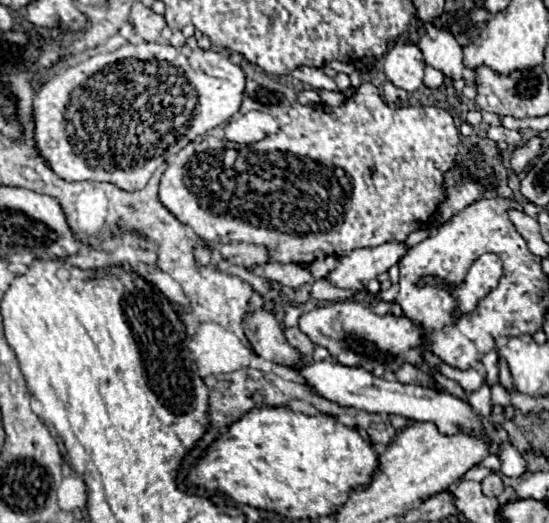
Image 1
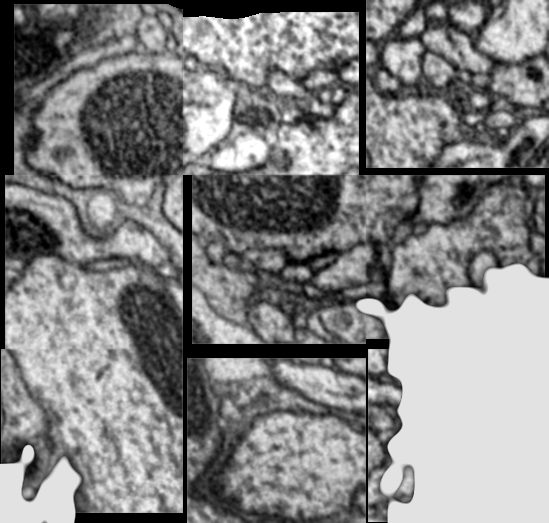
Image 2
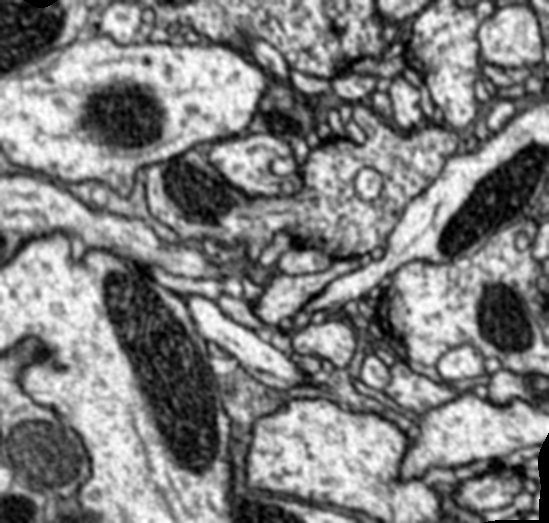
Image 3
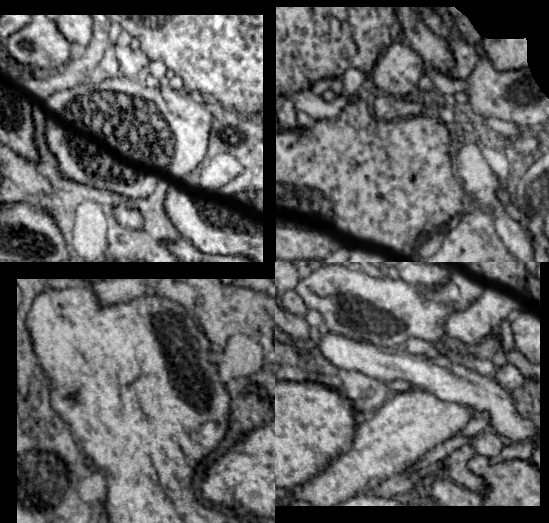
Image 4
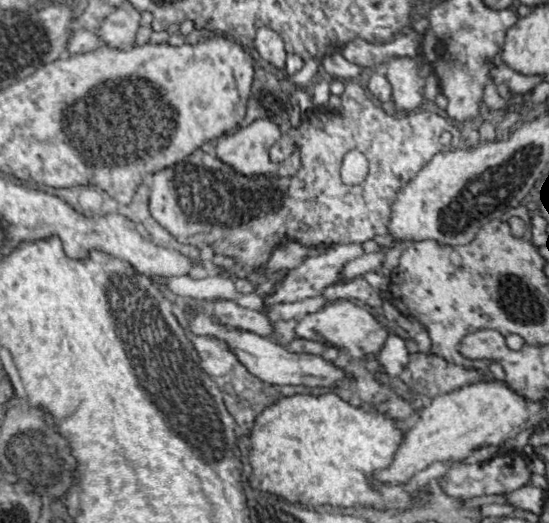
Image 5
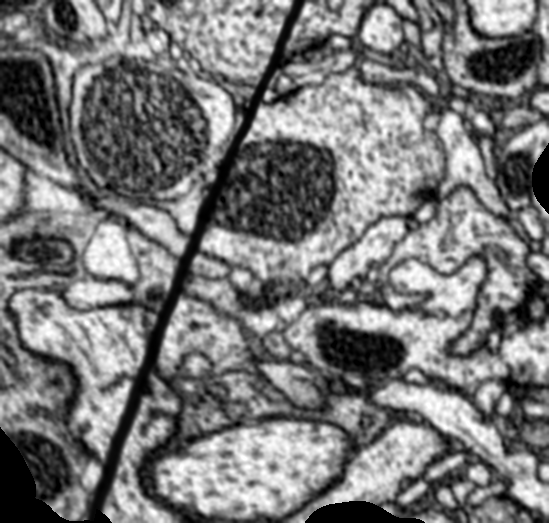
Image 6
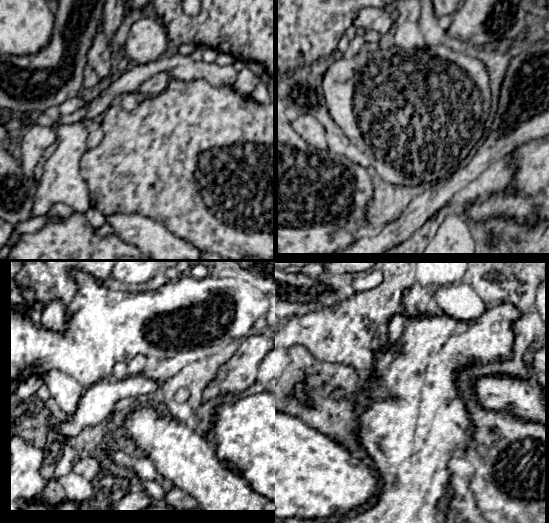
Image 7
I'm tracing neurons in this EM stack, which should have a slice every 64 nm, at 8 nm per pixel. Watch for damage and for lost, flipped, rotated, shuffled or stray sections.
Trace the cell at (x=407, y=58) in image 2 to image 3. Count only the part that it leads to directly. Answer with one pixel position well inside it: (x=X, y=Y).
(x=406, y=101)

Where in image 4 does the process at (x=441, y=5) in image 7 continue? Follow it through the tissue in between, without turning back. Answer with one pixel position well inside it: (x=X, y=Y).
(x=75, y=23)

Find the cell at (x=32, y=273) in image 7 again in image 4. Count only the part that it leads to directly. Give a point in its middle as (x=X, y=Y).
(x=470, y=257)

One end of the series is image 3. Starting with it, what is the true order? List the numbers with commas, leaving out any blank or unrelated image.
3, 5, 2, 1, 4, 6, 7

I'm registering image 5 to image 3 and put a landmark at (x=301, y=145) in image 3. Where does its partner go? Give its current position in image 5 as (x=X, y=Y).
(x=293, y=129)

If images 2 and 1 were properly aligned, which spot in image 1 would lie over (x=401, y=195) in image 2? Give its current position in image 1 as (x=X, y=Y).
(x=412, y=206)

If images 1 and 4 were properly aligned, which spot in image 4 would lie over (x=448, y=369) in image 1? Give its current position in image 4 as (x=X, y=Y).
(x=450, y=341)

